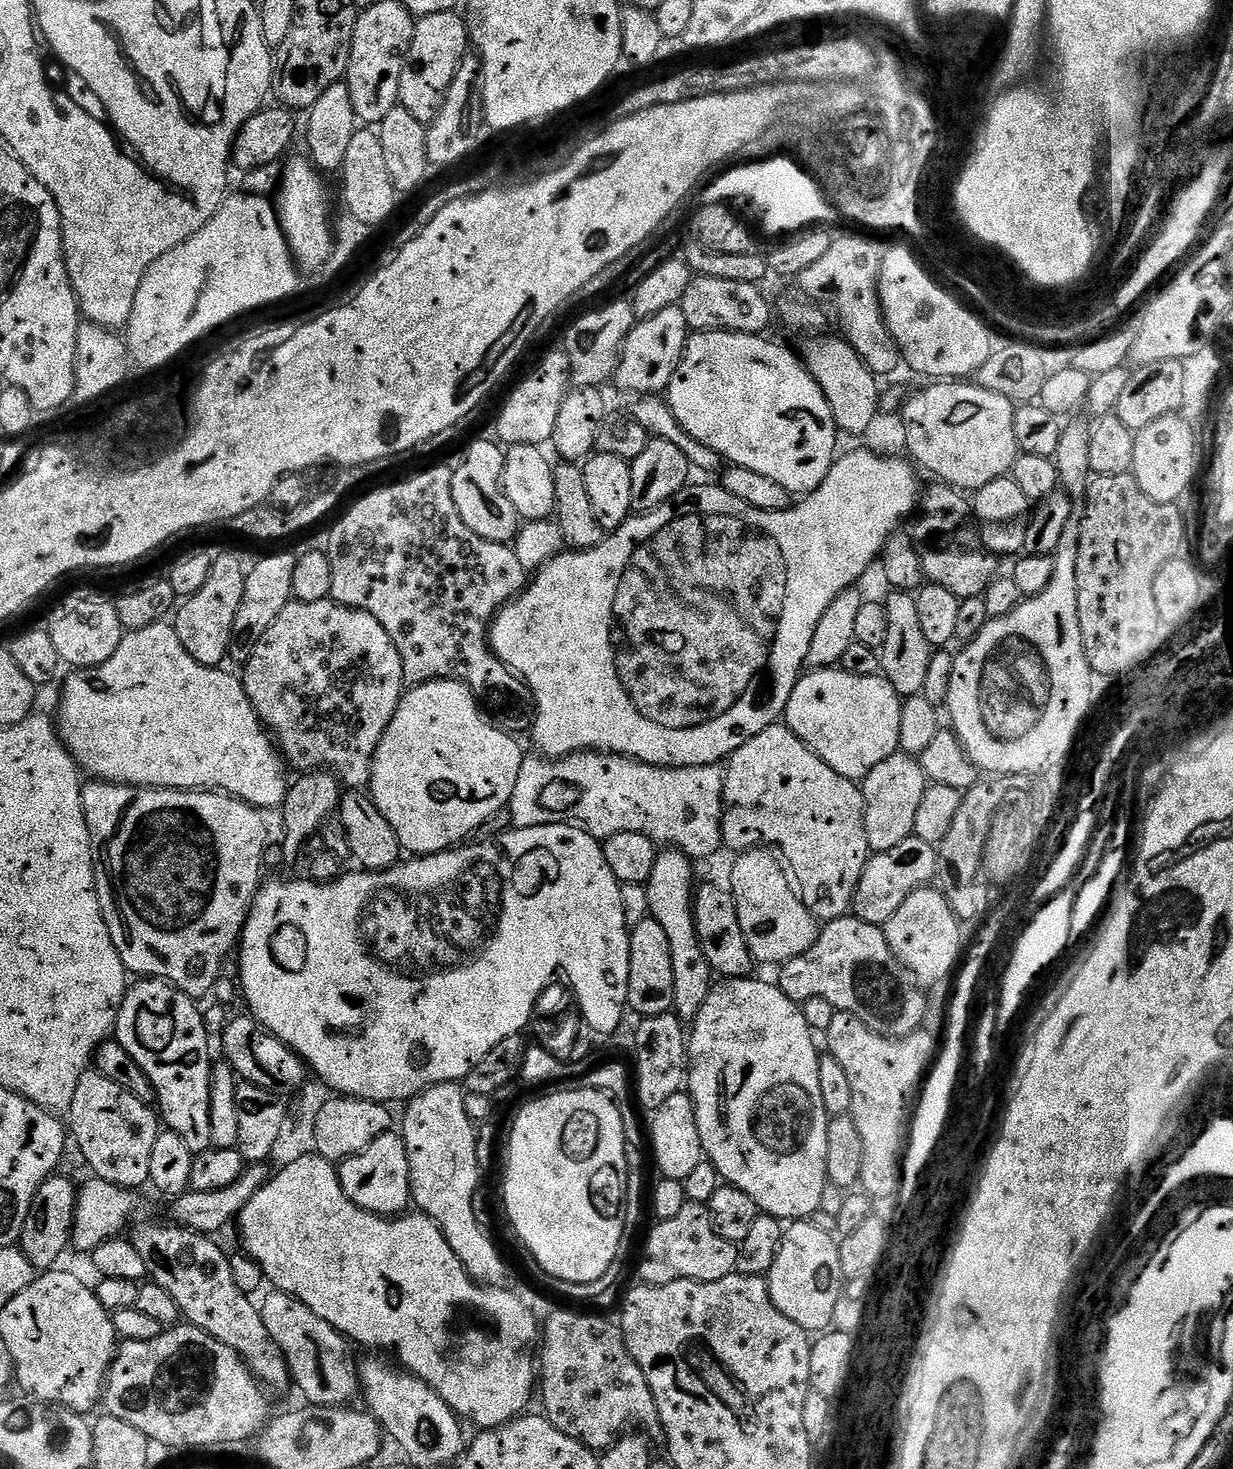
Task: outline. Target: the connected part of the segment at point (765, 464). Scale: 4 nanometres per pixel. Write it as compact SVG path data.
M692 332L688 338L688 348L684 351L682 362L678 370L674 370L674 378L666 389L666 399L674 418L690 435L698 442L710 446L719 456L723 456L729 465L754 470L754 474L762 474L778 482L778 486L786 486L786 490L793 494L807 494L814 491L826 478L826 474L832 468L832 463L838 459L836 452L836 436L838 429L834 422L834 414L830 414L830 402L826 402L826 394L822 394L820 383L811 376L804 361L795 351L792 352L784 344L776 340L767 340L767 335L742 334L741 332Z

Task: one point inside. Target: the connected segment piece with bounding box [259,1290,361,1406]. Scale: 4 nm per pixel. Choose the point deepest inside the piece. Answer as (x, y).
(318, 1357)

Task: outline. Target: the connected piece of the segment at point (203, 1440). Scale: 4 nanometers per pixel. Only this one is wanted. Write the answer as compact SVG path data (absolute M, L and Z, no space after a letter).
M181 1322L169 1327L158 1338L150 1338L150 1342L126 1340L117 1347L116 1356L108 1368L108 1378L104 1381L102 1408L107 1415L122 1418L122 1422L130 1422L130 1426L142 1430L142 1434L146 1434L146 1438L153 1445L165 1444L168 1448L212 1448L215 1444L240 1444L243 1440L250 1439L251 1436L252 1439L259 1437L270 1419L268 1399L270 1399L269 1393L265 1391L260 1381L248 1371L248 1363L237 1352L230 1350L230 1346L226 1346L226 1342L218 1342L218 1338L206 1334L202 1329L195 1328L190 1323Z

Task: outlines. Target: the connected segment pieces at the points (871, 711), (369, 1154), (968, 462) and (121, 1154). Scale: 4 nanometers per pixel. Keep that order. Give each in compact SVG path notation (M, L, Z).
M839 667L817 668L801 675L799 682L794 686L794 694L790 694L790 702L782 720L807 748L818 754L818 758L822 758L826 766L830 766L830 770L851 780L863 782L870 770L878 766L878 762L886 762L886 758L900 752L898 722L901 703L902 698L883 675L858 678L858 674L850 674Z
M395 1131L382 1134L362 1154L354 1154L350 1158L339 1161L340 1185L346 1190L346 1198L354 1202L362 1210L372 1212L376 1216L395 1218L407 1213L412 1199L410 1186L410 1162L406 1158L406 1146L403 1135Z
M939 381L929 385L930 386L926 387L924 390L920 390L912 396L910 394L900 410L900 415L906 426L906 450L909 455L911 453L916 458L917 461L915 460L915 463L919 467L924 466L926 469L930 470L936 475L933 477L936 477L939 481L948 483L953 488L963 492L975 492L976 490L981 489L982 486L986 486L989 482L994 482L1007 477L1012 471L1014 462L1020 455L1017 439L1014 433L1014 414L1016 412L1015 401L1006 398L1005 395L997 394L992 390L986 390L975 382Z
M89 1070L78 1082L74 1102L66 1116L70 1121L71 1139L80 1147L99 1179L133 1190L140 1190L143 1184L149 1183L150 1153L162 1131L161 1121L149 1105L134 1098L130 1090L122 1090L118 1082Z

